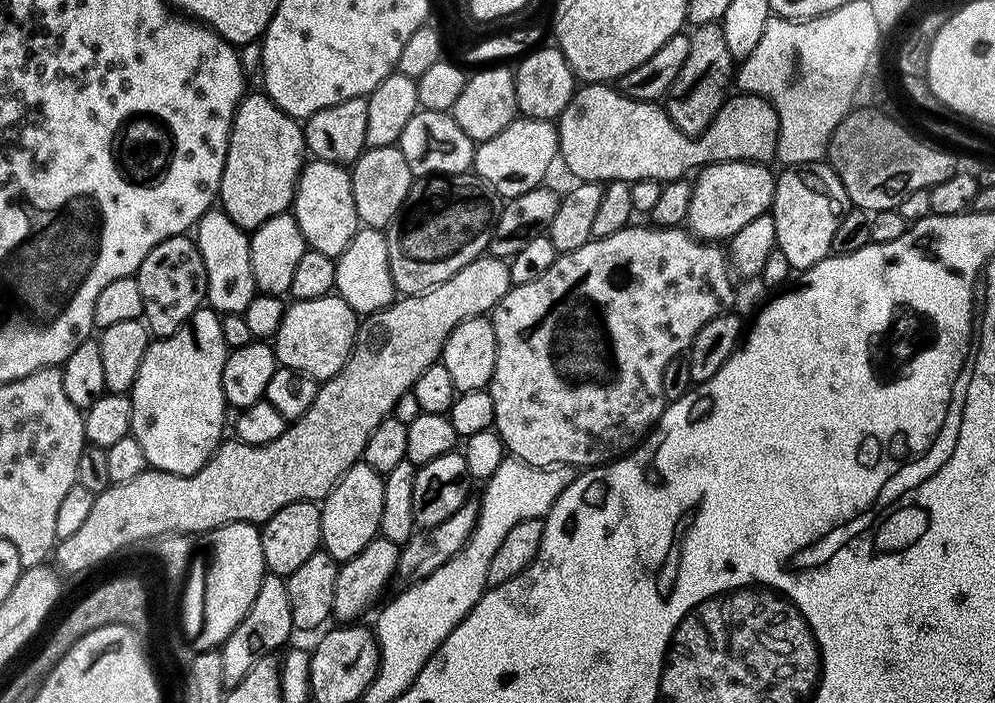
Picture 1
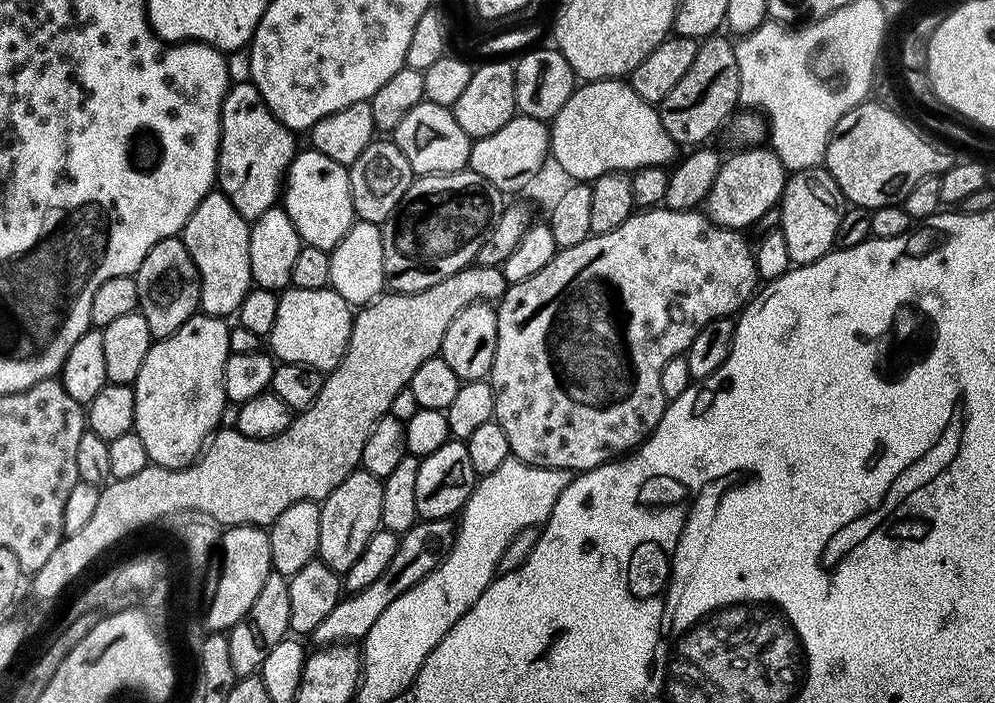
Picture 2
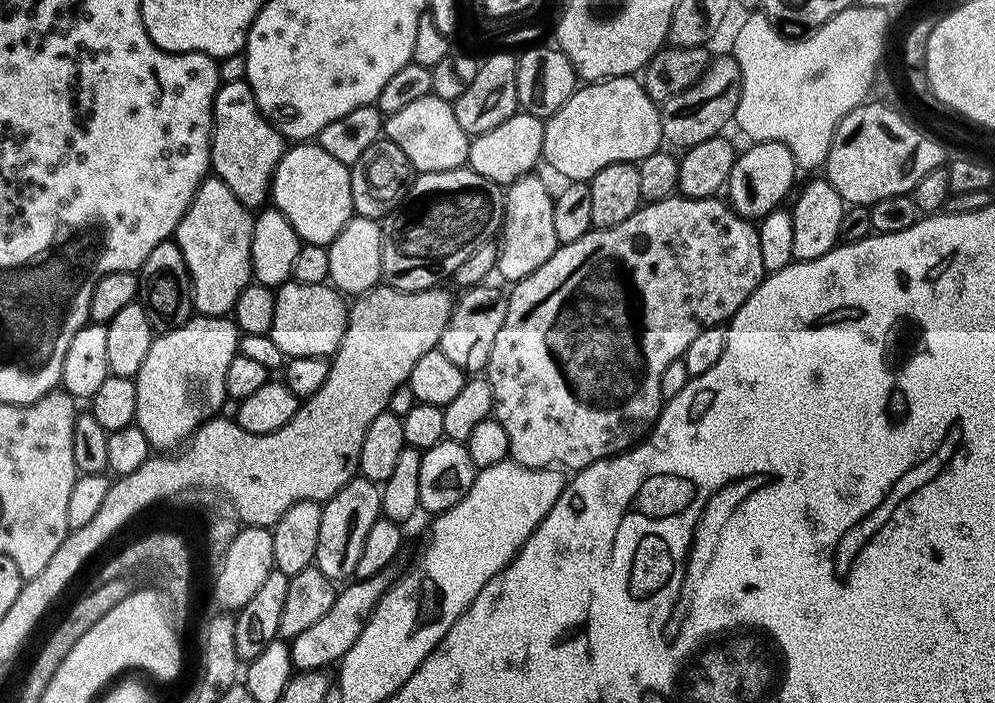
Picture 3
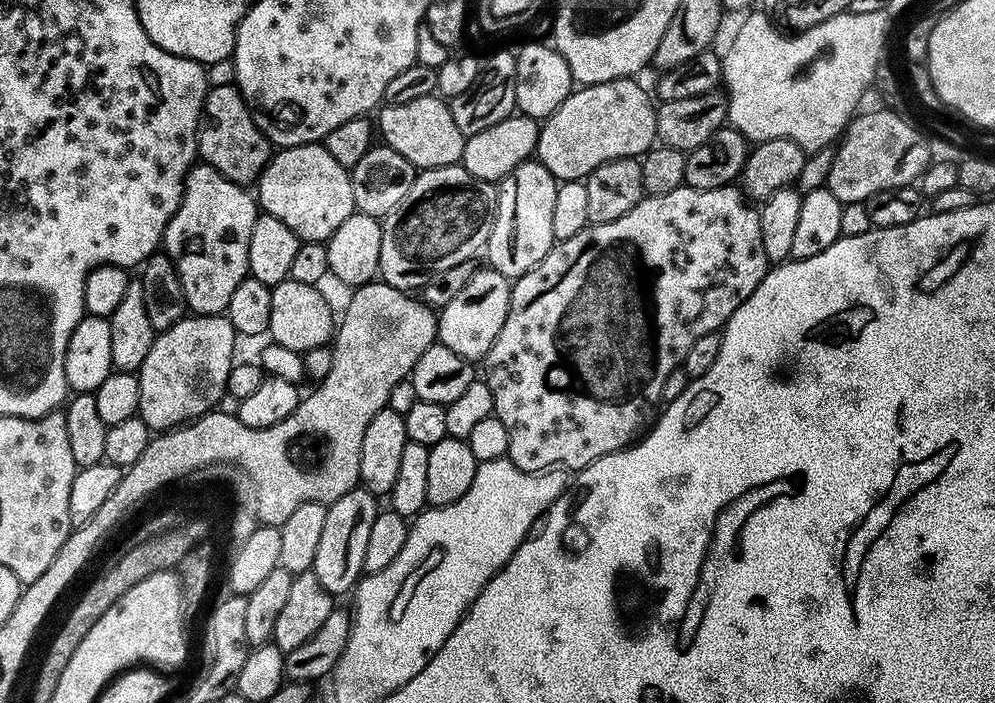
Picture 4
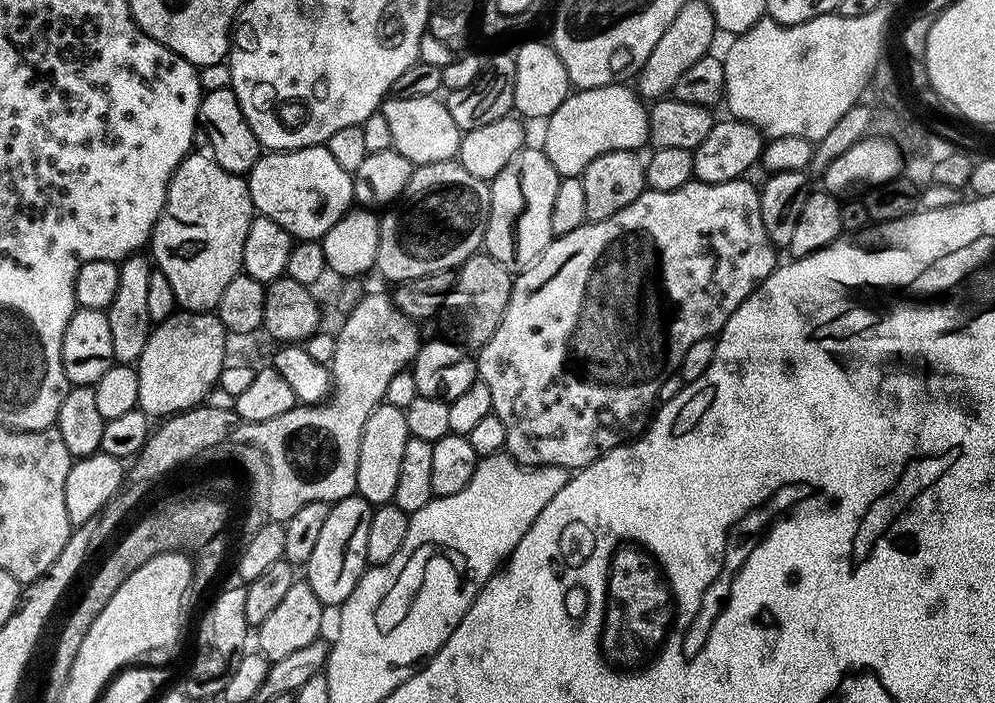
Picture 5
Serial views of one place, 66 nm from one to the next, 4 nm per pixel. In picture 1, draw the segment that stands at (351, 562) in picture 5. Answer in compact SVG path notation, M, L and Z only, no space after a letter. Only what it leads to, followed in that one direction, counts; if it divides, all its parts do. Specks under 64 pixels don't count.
M357 462L336 482L320 504L320 543L323 551L329 552L338 562L352 560L371 540L376 539L382 518L383 489L384 476L363 462Z

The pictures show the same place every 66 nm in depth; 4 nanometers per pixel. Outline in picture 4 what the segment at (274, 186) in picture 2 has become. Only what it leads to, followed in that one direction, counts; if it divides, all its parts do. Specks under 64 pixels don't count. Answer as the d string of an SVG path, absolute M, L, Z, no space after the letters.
M235 84L209 87L204 99L203 124L198 132L198 156L230 182L252 186L274 155L274 146L254 122L252 112Z

